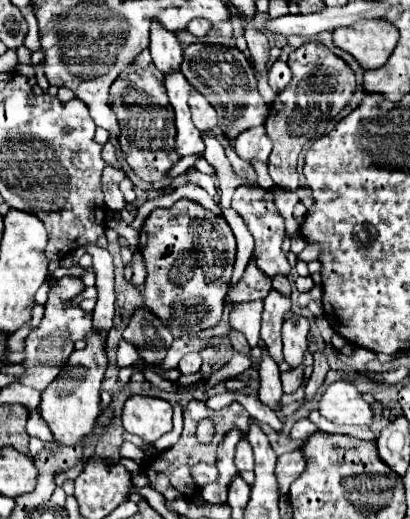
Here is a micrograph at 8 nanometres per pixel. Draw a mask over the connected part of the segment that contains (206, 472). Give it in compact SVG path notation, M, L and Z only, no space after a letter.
M196 465L192 473L194 473L194 481L200 483L200 487L204 487L206 483L218 481L218 469L212 465Z

